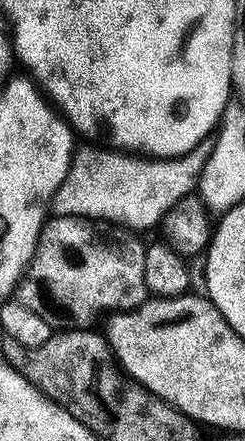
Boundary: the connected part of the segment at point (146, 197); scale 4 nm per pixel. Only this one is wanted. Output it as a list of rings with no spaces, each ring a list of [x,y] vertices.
[[[86,144],[86,147],[75,149],[72,155],[70,171],[66,173],[66,178],[58,185],[58,190],[55,191],[52,199],[53,213],[58,216],[73,216],[75,218],[84,218],[87,220],[95,220],[99,218],[102,222],[115,222],[118,226],[127,226],[130,230],[146,230],[149,226],[154,227],[162,220],[165,213],[173,208],[182,198],[187,197],[195,189],[198,173],[202,171],[202,165],[205,162],[205,155],[201,149],[192,150],[189,154],[182,155],[181,158],[163,158],[155,160],[149,156],[133,156],[128,152],[115,152],[113,149],[105,148],[106,150],[97,150],[97,145]]]

